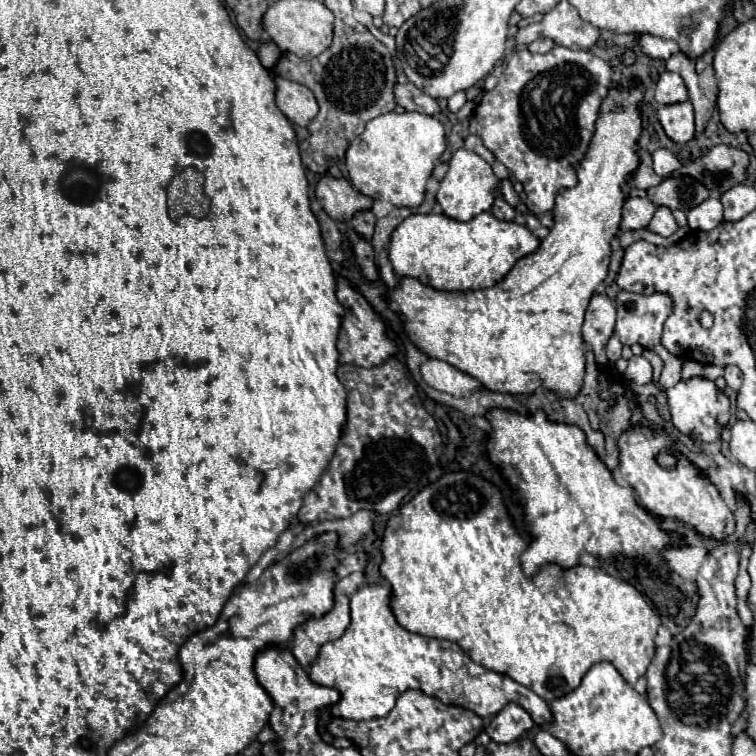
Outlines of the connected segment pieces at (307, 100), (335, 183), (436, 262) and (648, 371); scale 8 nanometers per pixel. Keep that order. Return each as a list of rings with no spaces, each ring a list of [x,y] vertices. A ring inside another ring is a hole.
[[[275,76],[275,86],[275,104],[289,120],[295,120],[299,126],[307,126],[317,116],[319,106],[307,86],[281,76]]]
[[[323,174],[315,186],[315,196],[323,210],[337,222],[349,222],[355,212],[371,208],[373,200],[355,190],[347,178],[333,178]]]
[[[481,212],[469,222],[447,218],[445,214],[413,214],[405,218],[391,236],[389,260],[397,276],[411,276],[435,290],[483,290],[497,284],[513,264],[533,254],[539,238],[525,226],[497,220],[491,212]]]
[[[633,356],[629,360],[625,378],[635,384],[649,384],[653,380],[653,368],[651,368],[649,360],[645,360],[643,356]]]

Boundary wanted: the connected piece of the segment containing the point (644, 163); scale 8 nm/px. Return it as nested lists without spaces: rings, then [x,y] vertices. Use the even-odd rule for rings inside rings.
[[[637,150],[637,154],[639,154],[641,162],[639,162],[637,170],[633,172],[629,184],[631,184],[631,186],[637,186],[637,188],[643,188],[643,190],[647,190],[647,188],[651,188],[651,186],[657,186],[663,178],[659,178],[659,176],[653,172],[651,154],[647,154],[647,152],[643,152],[643,150]]]

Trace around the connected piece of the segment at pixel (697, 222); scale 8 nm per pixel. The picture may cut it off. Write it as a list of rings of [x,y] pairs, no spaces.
[[[707,198],[701,206],[687,212],[687,222],[691,230],[713,230],[723,222],[723,206],[717,198]]]

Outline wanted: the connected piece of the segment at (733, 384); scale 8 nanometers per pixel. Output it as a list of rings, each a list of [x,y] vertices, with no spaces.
[[[727,366],[727,368],[725,368],[725,380],[727,380],[727,386],[737,392],[737,390],[741,388],[741,382],[743,382],[741,370],[739,370],[737,366]]]

